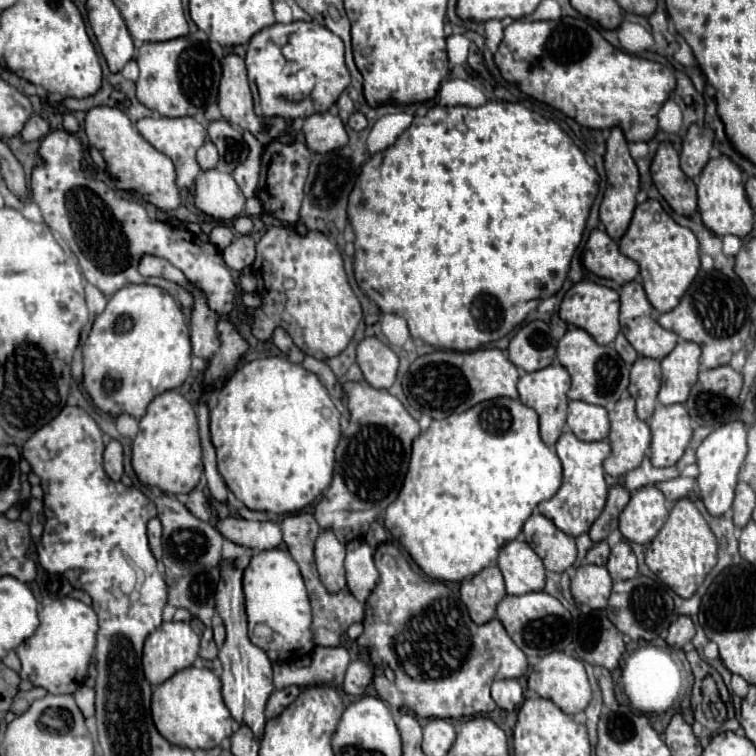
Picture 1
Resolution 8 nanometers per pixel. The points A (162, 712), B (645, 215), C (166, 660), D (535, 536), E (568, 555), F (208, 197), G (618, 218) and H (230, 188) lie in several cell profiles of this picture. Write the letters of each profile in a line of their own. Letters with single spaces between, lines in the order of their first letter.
A
B
C
D E
F H
G

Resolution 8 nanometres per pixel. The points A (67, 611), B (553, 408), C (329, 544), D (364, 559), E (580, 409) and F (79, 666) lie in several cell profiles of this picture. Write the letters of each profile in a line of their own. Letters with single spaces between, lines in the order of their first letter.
A F
B
C
D
E

